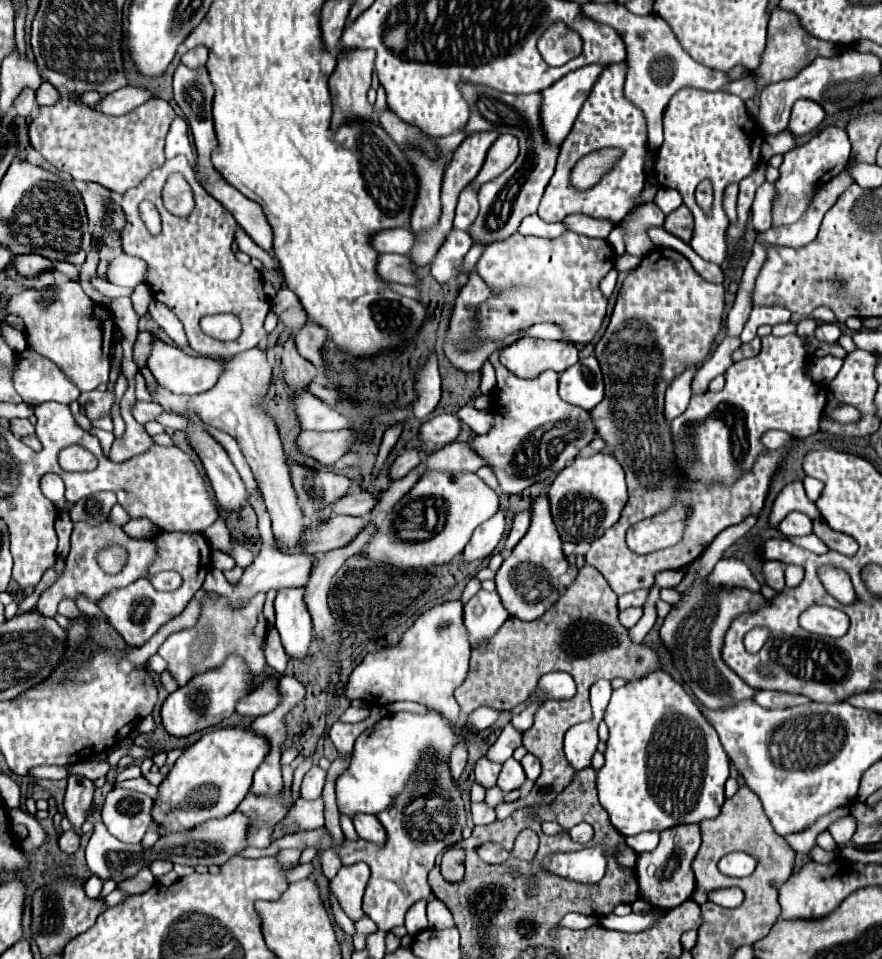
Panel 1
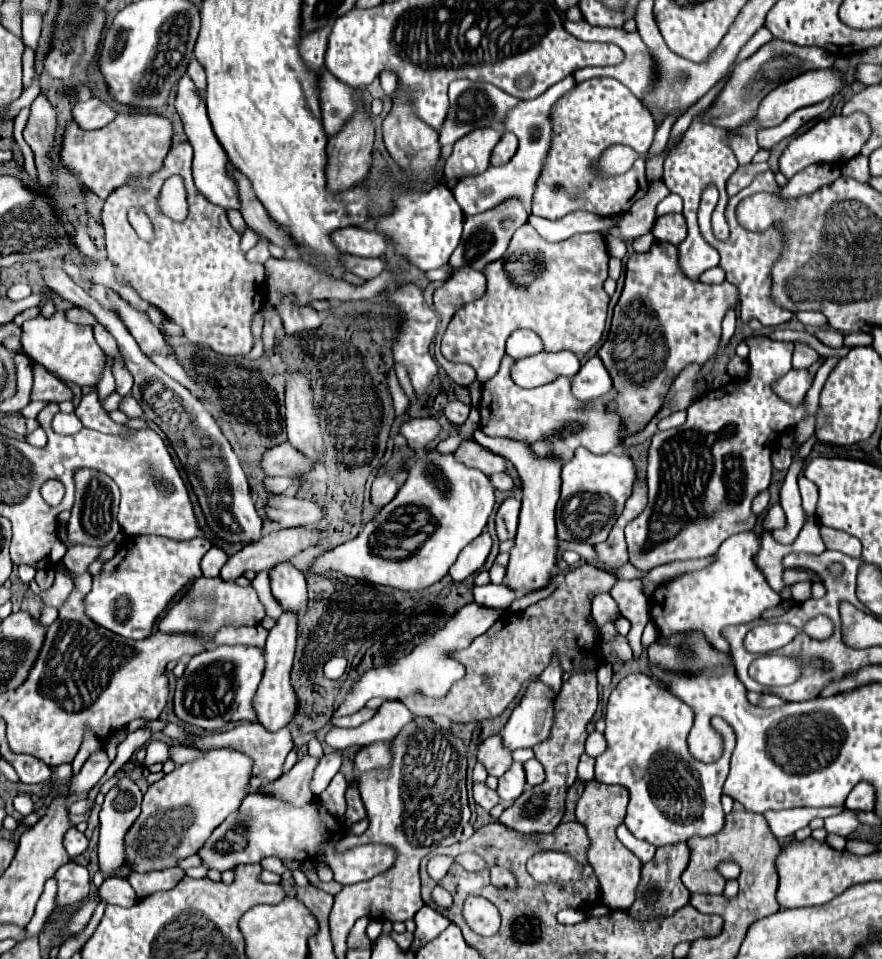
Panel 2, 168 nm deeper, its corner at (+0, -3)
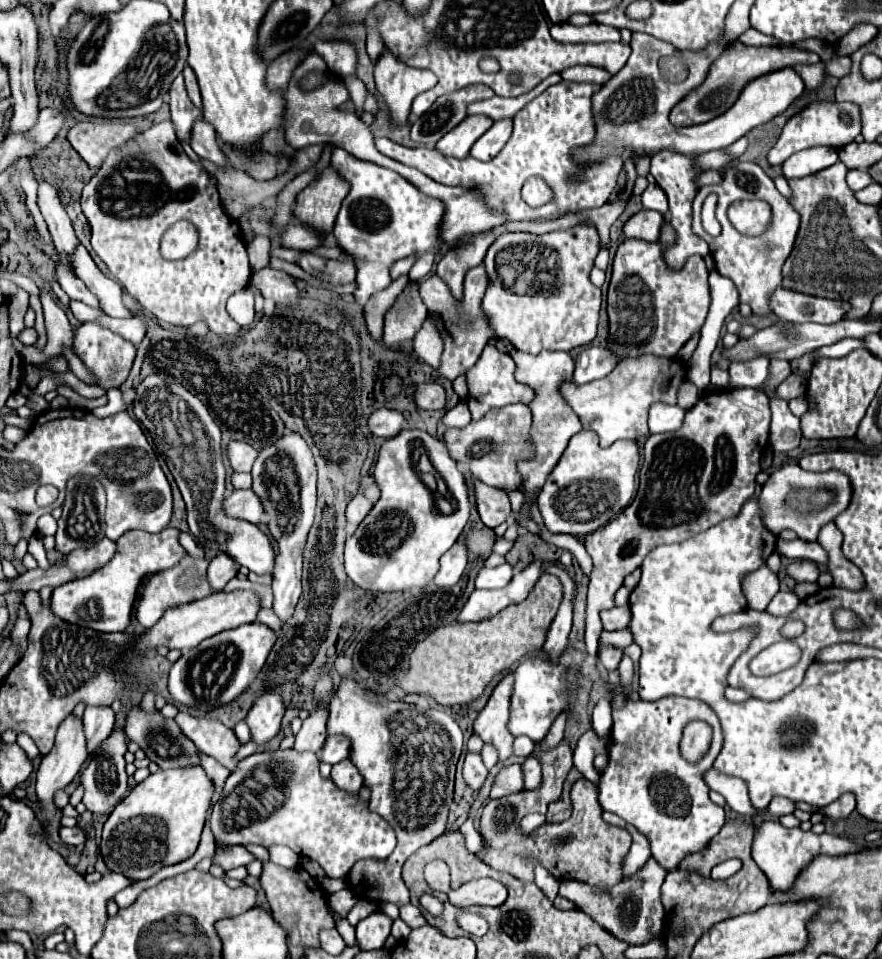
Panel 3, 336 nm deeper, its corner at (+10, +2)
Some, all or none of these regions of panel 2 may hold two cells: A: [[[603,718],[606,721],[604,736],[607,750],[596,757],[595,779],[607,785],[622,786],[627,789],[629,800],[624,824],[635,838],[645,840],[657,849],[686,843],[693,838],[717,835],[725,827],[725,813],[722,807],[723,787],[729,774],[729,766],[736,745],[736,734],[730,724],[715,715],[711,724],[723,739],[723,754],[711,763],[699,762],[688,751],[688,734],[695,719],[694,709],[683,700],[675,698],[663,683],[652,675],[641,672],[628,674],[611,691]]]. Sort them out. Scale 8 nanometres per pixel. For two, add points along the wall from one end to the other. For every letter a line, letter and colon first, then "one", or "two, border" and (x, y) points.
A: one

